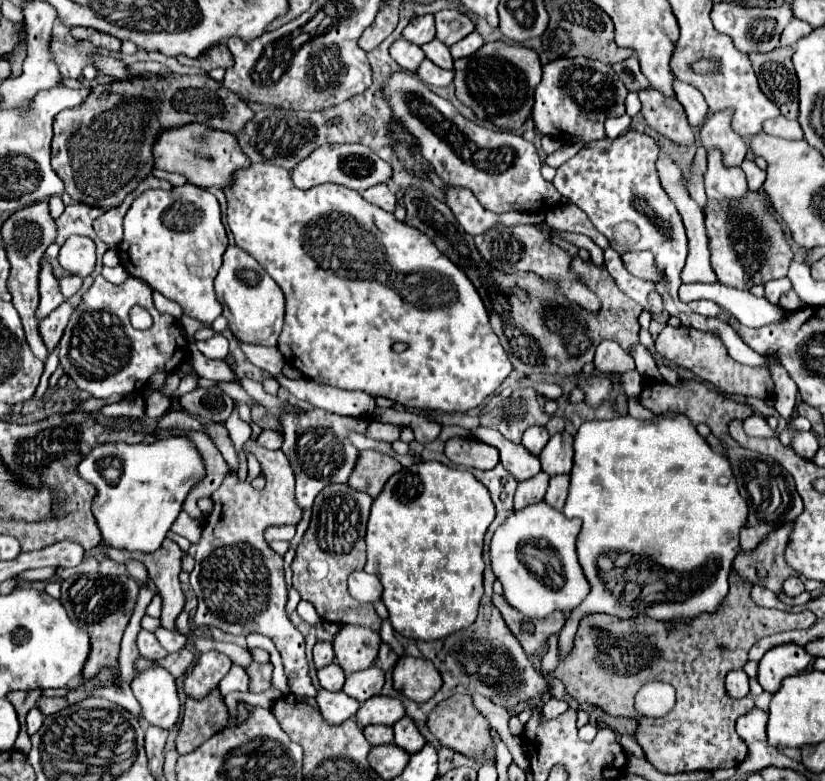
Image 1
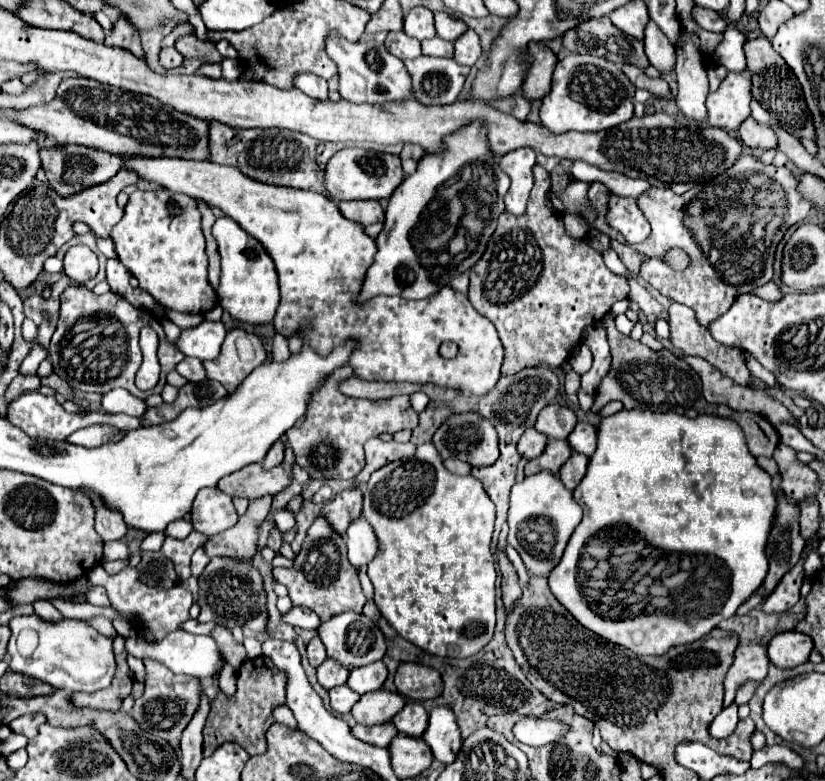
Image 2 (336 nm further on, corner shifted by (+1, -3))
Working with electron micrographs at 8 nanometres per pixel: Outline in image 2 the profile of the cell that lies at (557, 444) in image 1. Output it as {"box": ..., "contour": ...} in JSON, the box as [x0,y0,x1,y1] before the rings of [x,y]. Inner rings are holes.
{"box":[568,422,598,456],"contour":[[[578,422],[574,432],[568,436],[568,442],[576,452],[582,452],[582,454],[590,456],[596,450],[596,444],[598,444],[596,436],[598,436],[596,426],[592,426],[588,422]]]}

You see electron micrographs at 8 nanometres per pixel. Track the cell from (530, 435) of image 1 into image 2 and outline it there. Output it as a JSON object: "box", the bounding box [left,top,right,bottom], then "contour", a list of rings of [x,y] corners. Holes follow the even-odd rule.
{"box":[534,404,578,438],"contour":[[[550,404],[550,406],[542,408],[534,428],[538,428],[538,432],[546,434],[548,438],[568,438],[568,434],[574,430],[576,422],[578,422],[576,414],[568,406]]]}

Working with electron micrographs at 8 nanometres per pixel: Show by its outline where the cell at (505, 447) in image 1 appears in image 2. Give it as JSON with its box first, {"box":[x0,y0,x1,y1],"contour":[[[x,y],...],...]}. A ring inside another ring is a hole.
{"box":[518,428,548,460],"contour":[[[528,428],[522,438],[518,440],[518,452],[526,458],[526,460],[532,460],[536,456],[542,454],[542,450],[546,448],[546,442],[548,438],[544,434],[540,434],[536,428]]]}

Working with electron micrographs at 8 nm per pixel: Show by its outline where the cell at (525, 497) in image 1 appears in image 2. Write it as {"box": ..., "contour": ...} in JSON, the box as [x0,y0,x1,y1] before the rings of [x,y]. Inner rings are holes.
{"box":[524,438,572,476],"contour":[[[552,438],[552,440],[548,440],[544,452],[540,456],[532,458],[526,464],[524,474],[530,476],[530,474],[534,474],[538,470],[544,470],[544,468],[548,468],[552,472],[558,472],[560,466],[570,458],[570,454],[572,454],[572,448],[570,448],[570,444],[566,440],[554,440]]]}

